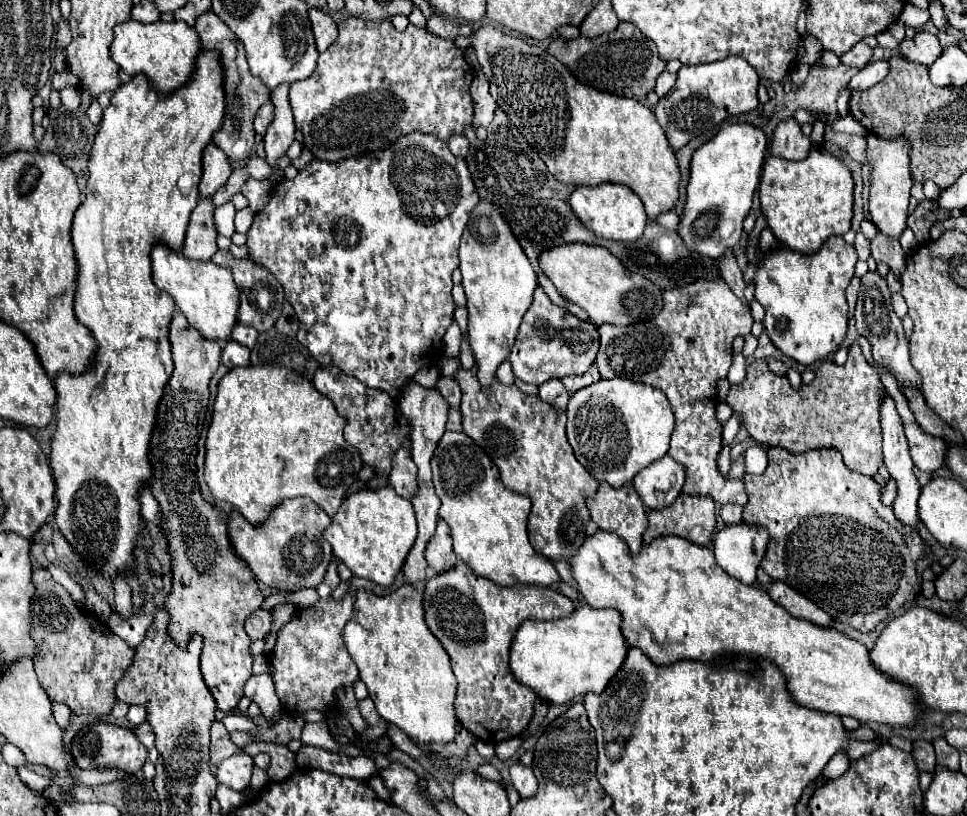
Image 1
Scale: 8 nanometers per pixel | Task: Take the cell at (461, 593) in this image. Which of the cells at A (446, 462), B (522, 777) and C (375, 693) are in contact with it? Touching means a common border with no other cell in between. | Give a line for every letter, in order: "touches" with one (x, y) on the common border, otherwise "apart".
A: touches (505, 586)
B: apart
C: touches (446, 654)

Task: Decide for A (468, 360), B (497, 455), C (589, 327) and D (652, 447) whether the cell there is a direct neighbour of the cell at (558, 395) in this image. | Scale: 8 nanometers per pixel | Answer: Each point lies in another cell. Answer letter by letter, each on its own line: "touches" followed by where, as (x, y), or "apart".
A: apart
B: touches (549, 404)
C: touches (550, 380)
D: touches (567, 403)

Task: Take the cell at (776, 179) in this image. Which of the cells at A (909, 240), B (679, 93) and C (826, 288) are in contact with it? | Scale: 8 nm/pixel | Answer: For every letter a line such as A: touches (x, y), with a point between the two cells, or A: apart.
A: apart
B: apart
C: touches (809, 252)

